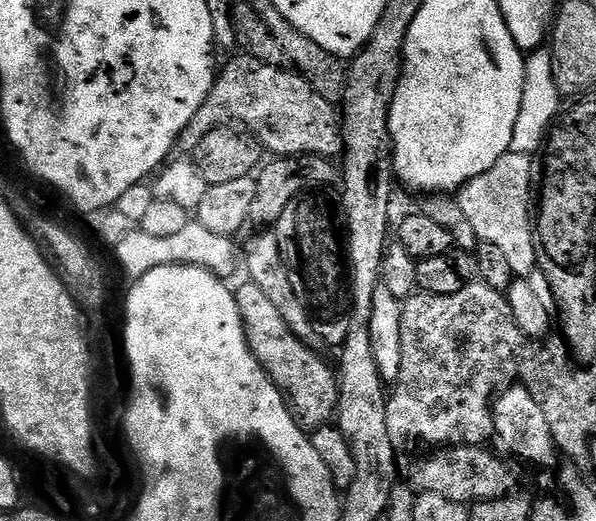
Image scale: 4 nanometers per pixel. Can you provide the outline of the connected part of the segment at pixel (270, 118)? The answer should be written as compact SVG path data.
M244 53L238 56L238 59L231 60L222 71L220 68L216 72L213 87L207 93L203 105L195 109L195 117L187 121L187 129L183 129L177 139L178 152L196 151L199 141L203 141L207 133L217 130L218 127L240 125L262 148L265 146L270 151L268 154L273 157L337 157L342 154L341 116L330 100L315 93L315 89L307 85L302 75L292 69L263 65L263 61L255 61L255 57Z

